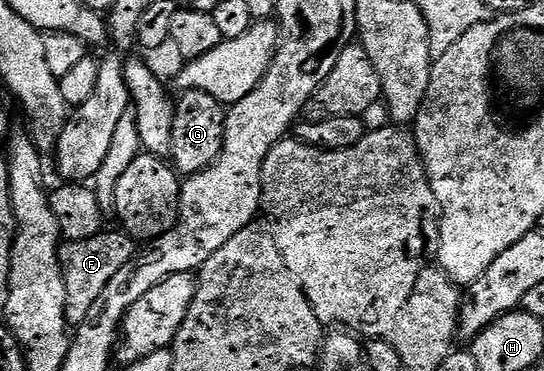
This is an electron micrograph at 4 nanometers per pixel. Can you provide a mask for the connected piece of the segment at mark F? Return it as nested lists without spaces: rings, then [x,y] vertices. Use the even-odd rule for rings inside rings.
[[[105,228],[100,233],[90,236],[90,240],[78,240],[77,242],[65,241],[59,250],[60,267],[63,268],[63,282],[66,284],[66,320],[69,327],[75,328],[84,322],[89,310],[94,306],[106,284],[126,268],[126,264],[132,262],[132,258],[138,253],[136,239],[124,233],[123,229]]]

